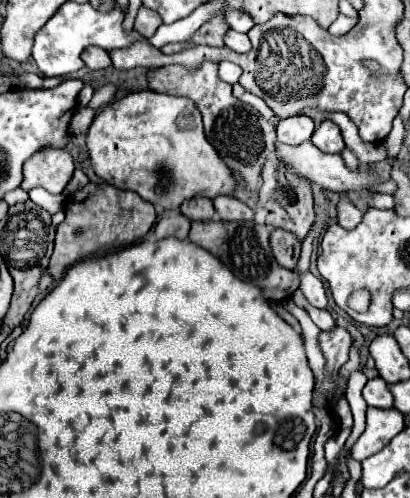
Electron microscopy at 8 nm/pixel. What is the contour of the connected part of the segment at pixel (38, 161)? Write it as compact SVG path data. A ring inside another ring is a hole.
M44 149L24 163L24 181L20 187L30 191L44 187L50 193L62 193L74 173L74 159L66 149Z

